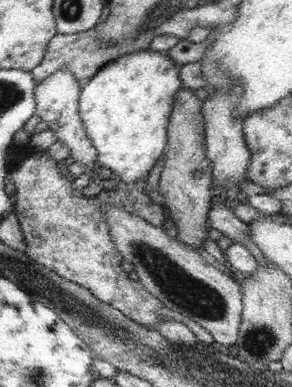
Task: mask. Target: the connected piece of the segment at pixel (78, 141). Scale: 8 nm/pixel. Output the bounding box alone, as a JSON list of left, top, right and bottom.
[35,69,98,182]

